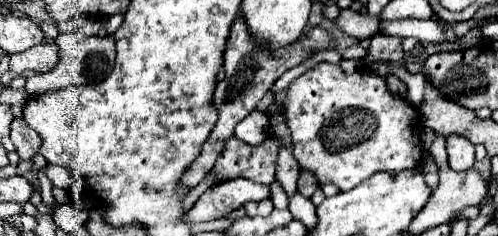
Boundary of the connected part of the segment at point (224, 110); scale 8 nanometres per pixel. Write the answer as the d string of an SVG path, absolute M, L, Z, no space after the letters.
M237 18L233 22L229 38L227 38L225 54L223 54L225 78L217 84L215 94L213 94L213 108L217 110L219 118L217 118L215 128L211 130L209 138L205 140L205 146L201 148L201 154L193 160L189 170L181 176L181 190L191 190L205 178L205 174L213 168L219 152L223 150L225 140L233 136L235 126L255 110L257 102L275 84L275 80L285 70L305 62L311 54L315 54L319 50L337 50L333 36L323 26L309 28L309 32L305 32L301 38L297 38L297 42L293 46L285 46L285 50L277 50L277 54L261 54L261 50L257 50L257 46L253 46L253 38L249 38L249 30L245 30L245 22L241 22L241 18Z

